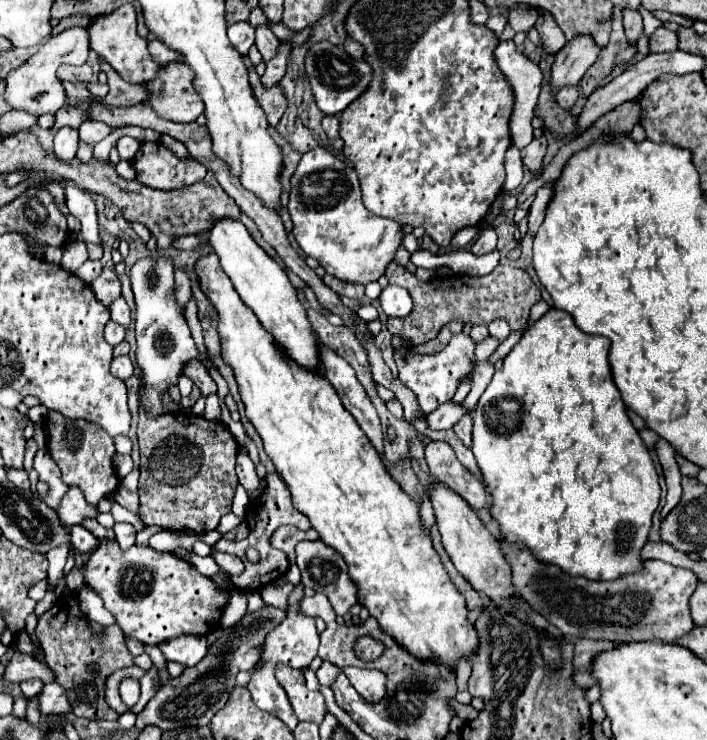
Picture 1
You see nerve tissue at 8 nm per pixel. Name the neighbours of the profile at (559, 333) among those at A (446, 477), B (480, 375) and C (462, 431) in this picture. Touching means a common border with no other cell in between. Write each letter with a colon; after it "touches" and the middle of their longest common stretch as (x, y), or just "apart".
A: touches (485, 489)
B: touches (483, 392)
C: touches (472, 431)

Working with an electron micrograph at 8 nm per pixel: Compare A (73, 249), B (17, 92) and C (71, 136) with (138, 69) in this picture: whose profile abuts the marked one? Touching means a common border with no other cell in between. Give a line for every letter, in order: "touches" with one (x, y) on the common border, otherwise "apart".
A: apart
B: touches (90, 37)
C: apart

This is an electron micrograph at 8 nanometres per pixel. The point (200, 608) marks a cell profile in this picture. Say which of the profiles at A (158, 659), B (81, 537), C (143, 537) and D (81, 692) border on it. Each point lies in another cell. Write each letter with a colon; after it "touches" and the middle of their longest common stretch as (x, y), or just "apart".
A: touches (151, 644)
B: touches (94, 548)
C: touches (141, 546)
D: touches (121, 630)

